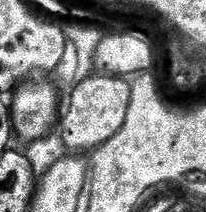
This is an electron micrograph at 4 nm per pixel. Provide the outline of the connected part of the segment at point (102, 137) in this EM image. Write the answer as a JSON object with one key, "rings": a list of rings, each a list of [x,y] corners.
{"rings":[[[94,75],[87,77],[71,93],[71,98],[66,98],[65,108],[61,113],[61,140],[68,150],[94,151],[109,143],[121,126],[125,124],[125,115],[129,111],[129,99],[131,98],[131,81],[125,77],[108,77],[106,75]]]}

